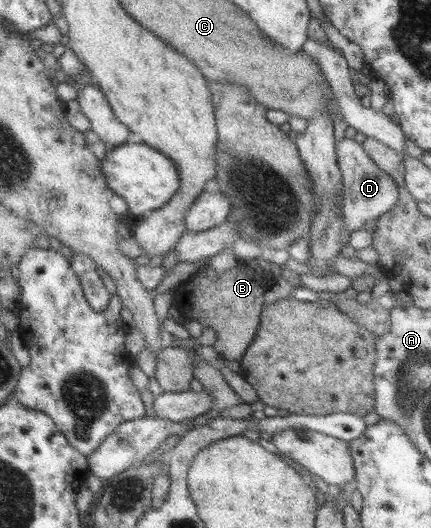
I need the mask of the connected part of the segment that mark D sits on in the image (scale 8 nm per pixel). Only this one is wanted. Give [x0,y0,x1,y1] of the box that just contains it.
[336,138,399,248]

